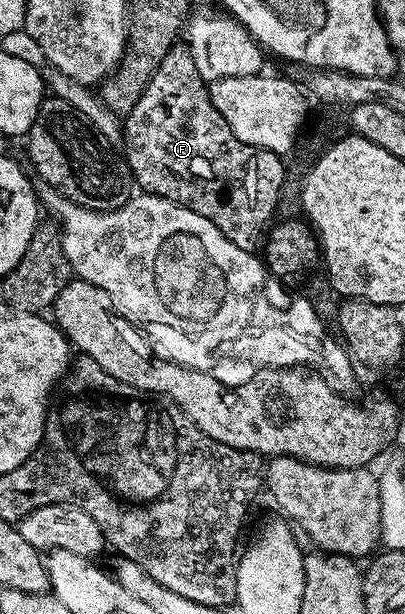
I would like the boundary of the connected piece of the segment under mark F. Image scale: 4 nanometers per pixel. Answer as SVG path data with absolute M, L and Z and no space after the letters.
M176 43L169 54L161 58L161 66L157 66L153 78L149 78L145 94L141 94L137 106L133 106L131 113L125 117L121 136L124 141L127 139L127 166L134 183L138 187L140 184L144 193L172 200L209 218L209 222L213 222L213 226L217 226L217 230L221 230L233 246L241 246L241 250L254 253L255 247L264 243L265 233L272 223L271 215L283 192L284 157L267 148L249 146L241 142L233 130L229 130L229 122L225 122L217 106L213 106L208 81L201 78L197 62L193 60L186 43Z

